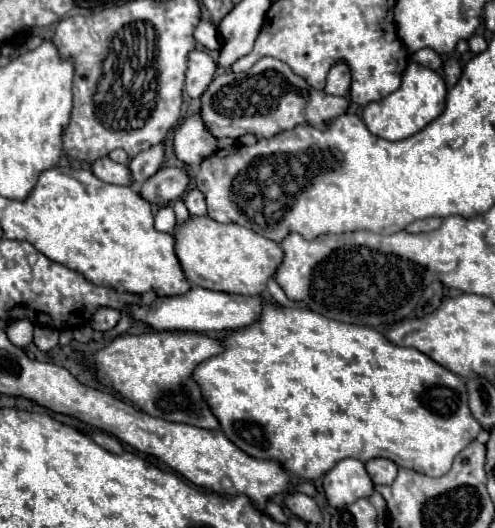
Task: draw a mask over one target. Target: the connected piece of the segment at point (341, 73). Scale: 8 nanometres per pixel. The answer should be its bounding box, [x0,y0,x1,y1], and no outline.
[326,61,350,95]

